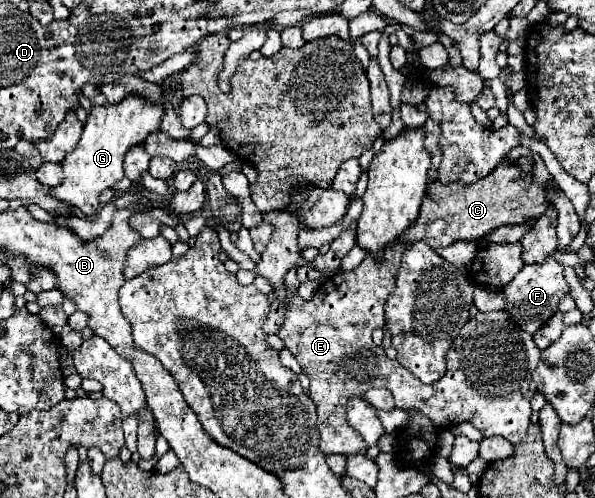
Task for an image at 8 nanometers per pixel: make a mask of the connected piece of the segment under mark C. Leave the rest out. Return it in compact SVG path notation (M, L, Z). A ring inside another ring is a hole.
M503 162L497 166L487 178L475 182L475 184L461 184L451 182L443 186L441 182L431 182L427 196L423 200L423 210L417 218L417 222L405 230L399 240L403 242L419 242L423 240L431 248L443 248L457 240L481 240L491 230L507 224L519 224L525 218L539 218L543 210L549 206L545 200L545 188L543 184L535 184L531 180L531 174L521 178L521 168L517 164ZM435 220L445 222L445 230L433 238L427 234L427 226Z

